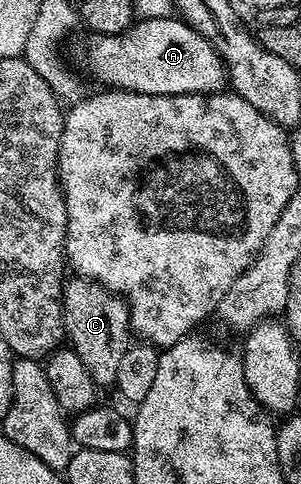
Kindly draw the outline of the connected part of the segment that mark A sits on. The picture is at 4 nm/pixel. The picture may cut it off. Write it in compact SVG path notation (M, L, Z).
M180 17L141 19L122 35L98 35L90 40L85 63L106 88L135 95L206 95L226 90L221 54Z

